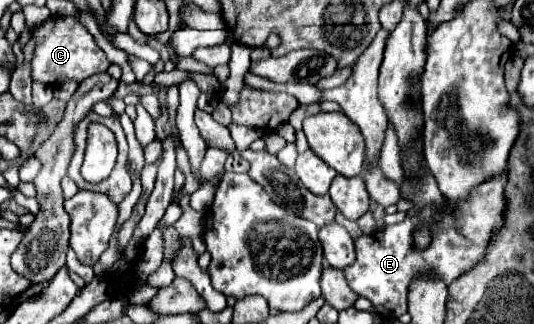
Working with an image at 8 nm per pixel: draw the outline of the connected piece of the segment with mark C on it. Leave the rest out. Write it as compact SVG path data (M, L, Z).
M50 17L42 25L34 27L32 39L36 41L34 49L34 59L32 59L32 77L38 83L44 85L54 85L54 83L64 83L64 81L84 81L90 75L104 73L110 67L110 61L106 53L94 43L94 37L88 33L84 25L76 17Z

